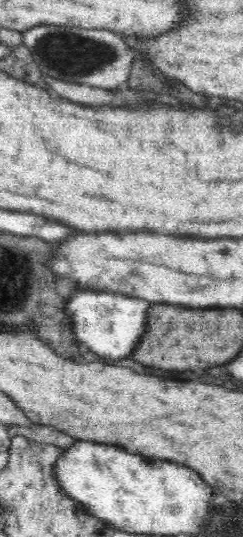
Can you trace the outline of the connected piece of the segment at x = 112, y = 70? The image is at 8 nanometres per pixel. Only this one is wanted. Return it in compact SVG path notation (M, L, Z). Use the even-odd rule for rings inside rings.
M38 25L21 32L21 35L23 44L30 50L40 71L48 77L60 79L66 83L79 83L109 90L125 86L130 77L134 53L128 51L126 41L112 31Z

